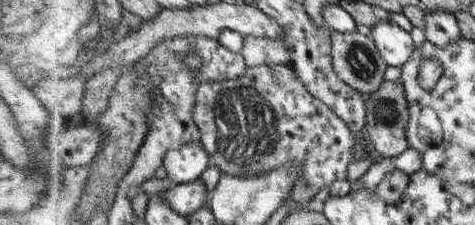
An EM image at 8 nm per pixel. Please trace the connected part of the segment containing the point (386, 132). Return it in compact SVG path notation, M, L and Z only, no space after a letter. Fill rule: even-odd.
M401 79L397 82L384 82L384 85L374 94L362 93L366 108L365 134L374 155L398 157L409 147L408 136L405 134L410 119L410 101L406 99L406 87Z

